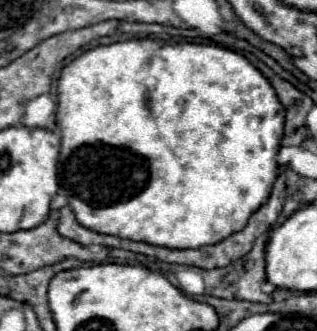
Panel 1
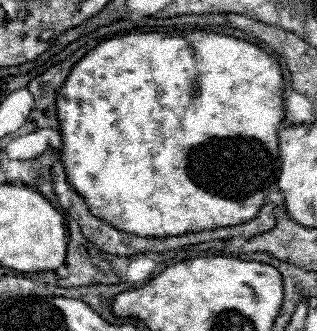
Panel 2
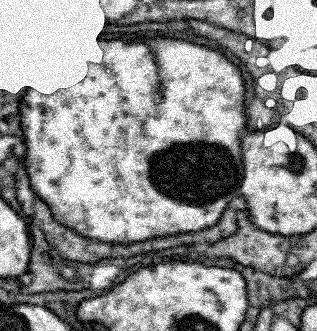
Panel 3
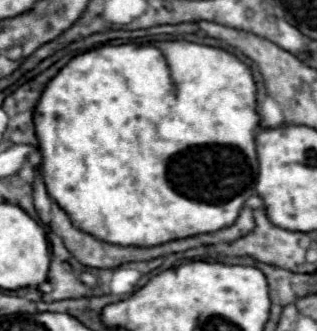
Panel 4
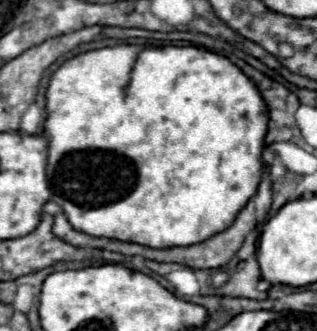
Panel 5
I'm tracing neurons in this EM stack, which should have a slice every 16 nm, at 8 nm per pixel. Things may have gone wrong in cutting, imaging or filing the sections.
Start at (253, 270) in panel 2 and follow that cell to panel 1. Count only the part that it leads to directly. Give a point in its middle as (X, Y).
(119, 323)

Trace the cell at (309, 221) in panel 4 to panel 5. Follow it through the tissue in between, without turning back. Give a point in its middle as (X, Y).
(2, 197)

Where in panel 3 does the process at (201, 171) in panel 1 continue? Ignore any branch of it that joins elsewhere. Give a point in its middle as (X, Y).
(129, 140)

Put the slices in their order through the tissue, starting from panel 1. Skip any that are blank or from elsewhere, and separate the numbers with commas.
1, 2, 3, 4, 5

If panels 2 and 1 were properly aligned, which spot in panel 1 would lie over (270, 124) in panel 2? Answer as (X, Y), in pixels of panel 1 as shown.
(69, 129)

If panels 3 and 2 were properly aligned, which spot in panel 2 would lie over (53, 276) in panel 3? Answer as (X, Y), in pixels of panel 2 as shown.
(89, 269)

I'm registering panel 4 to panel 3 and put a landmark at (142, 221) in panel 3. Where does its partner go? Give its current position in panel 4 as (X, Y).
(160, 224)

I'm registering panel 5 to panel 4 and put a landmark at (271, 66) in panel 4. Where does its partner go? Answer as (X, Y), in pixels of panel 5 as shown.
(29, 73)

